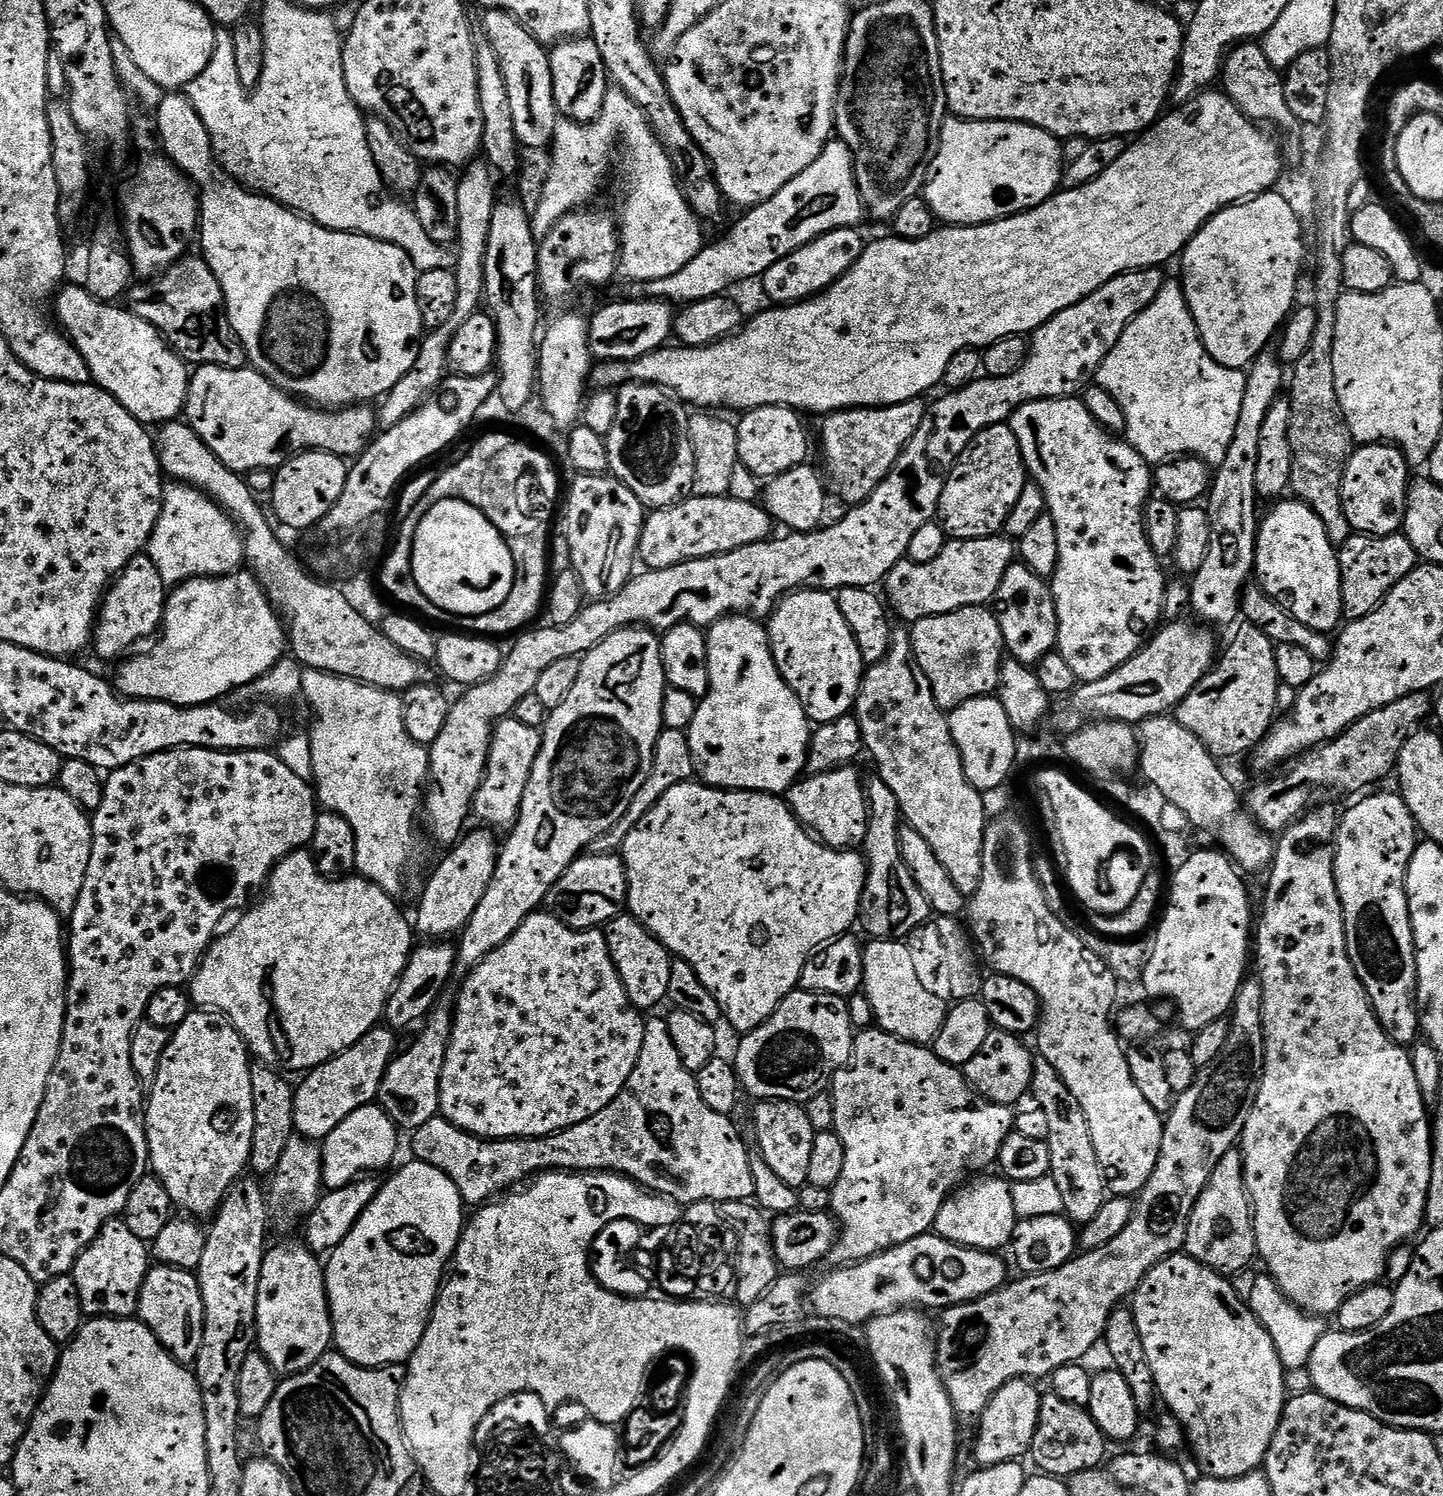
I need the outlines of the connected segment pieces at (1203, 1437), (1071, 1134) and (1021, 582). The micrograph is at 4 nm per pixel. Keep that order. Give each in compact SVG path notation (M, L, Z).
M1177 1254L1167 1256L1161 1264L1148 1271L1146 1278L1136 1287L1130 1300L1130 1307L1138 1326L1138 1334L1142 1334L1142 1347L1146 1350L1146 1362L1150 1362L1150 1374L1154 1374L1159 1399L1168 1407L1165 1409L1170 1415L1180 1423L1187 1447L1192 1447L1192 1456L1196 1459L1197 1466L1201 1468L1201 1473L1219 1480L1242 1478L1246 1474L1257 1471L1263 1465L1266 1450L1270 1450L1274 1430L1278 1430L1278 1422L1282 1418L1286 1403L1286 1371L1278 1358L1274 1342L1271 1341L1270 1334L1263 1328L1255 1314L1248 1308L1241 1293L1240 1296L1236 1293L1236 1288L1232 1283L1229 1277L1200 1264L1193 1256Z
M1037 1059L1032 1071L1030 1096L1035 1107L1046 1114L1050 1125L1048 1149L1050 1150L1050 1175L1062 1194L1063 1215L1073 1225L1083 1226L1090 1218L1098 1215L1106 1199L1106 1181L1104 1171L1098 1162L1098 1154L1094 1154L1094 1142L1090 1138L1090 1126L1086 1126L1086 1114L1082 1114L1082 1106L1078 1106L1078 1098L1070 1094L1070 1086L1062 1082L1058 1070L1050 1066L1050 1062Z
M1013 562L1006 570L994 601L996 621L1002 630L1004 647L1013 660L1035 666L1046 654L1057 651L1058 614L1049 581L1034 574L1023 562Z

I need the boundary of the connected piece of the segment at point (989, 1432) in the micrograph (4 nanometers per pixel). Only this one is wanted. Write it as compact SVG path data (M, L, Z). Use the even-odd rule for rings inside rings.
M1011 1380L990 1398L980 1413L980 1433L976 1436L976 1464L989 1468L1002 1462L1020 1460L1029 1455L1034 1442L1034 1430L1040 1417L1041 1389L1031 1380Z

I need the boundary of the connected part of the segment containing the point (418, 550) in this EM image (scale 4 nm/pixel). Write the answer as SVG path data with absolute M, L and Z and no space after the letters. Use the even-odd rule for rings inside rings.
M443 500L433 506L417 526L413 538L412 569L414 578L433 609L453 612L456 616L481 616L506 602L516 581L516 558L503 534L473 504L461 500Z

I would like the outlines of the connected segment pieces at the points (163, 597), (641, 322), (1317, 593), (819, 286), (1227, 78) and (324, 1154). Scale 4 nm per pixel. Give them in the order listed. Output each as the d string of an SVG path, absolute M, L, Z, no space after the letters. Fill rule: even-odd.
M146 554L135 556L109 584L100 602L94 629L94 649L97 654L104 660L119 661L135 649L132 647L139 640L152 635L155 637L164 623L164 604L167 601L168 592L162 582L162 574L158 574L158 566L154 566Z
M651 298L620 300L597 310L588 320L588 345L600 362L637 360L669 343L674 332L673 305ZM669 336L669 340L668 340Z
M1284 498L1273 503L1272 508L1260 521L1260 532L1256 536L1255 579L1264 592L1283 604L1288 613L1298 622L1310 626L1316 632L1335 633L1341 627L1344 607L1342 606L1342 586L1340 585L1340 558L1337 545L1330 542L1322 518L1310 510L1301 500Z
M856 228L830 230L814 238L814 242L794 250L794 254L786 254L782 262L774 262L774 266L770 266L762 277L764 292L772 299L769 301L776 306L797 304L800 300L809 300L825 292L834 281L842 278L842 274L846 274L846 270L850 270L850 266L854 266L854 262L858 262L866 243L865 237L858 233Z
M1245 42L1236 45L1224 57L1222 65L1222 91L1238 106L1238 110L1246 119L1260 126L1273 124L1281 128L1286 135L1292 136L1298 129L1298 122L1294 114L1290 114L1290 106L1286 106L1284 93L1284 77L1266 58L1263 47L1256 42Z
M373 1102L354 1110L354 1114L338 1122L338 1126L334 1126L334 1130L330 1130L328 1137L320 1144L324 1188L329 1192L342 1190L342 1186L350 1186L369 1174L380 1174L376 1172L383 1168L391 1169L392 1159L400 1148L400 1136L401 1129L384 1113L379 1103Z

